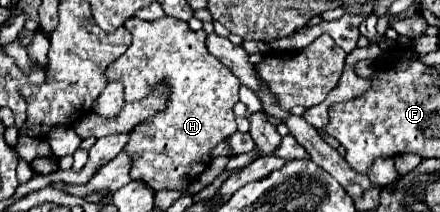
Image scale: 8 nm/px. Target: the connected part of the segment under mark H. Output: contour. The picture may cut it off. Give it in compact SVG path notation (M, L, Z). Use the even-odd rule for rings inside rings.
M131 17L125 21L125 29L131 33L129 49L109 65L105 71L107 81L121 81L125 89L125 101L139 101L153 93L157 85L165 85L169 89L169 99L161 113L155 113L149 121L143 121L129 133L129 143L123 147L125 153L131 157L131 179L145 181L153 191L175 189L185 193L189 185L209 167L211 151L217 143L227 139L237 131L233 105L239 101L239 81L237 77L207 51L205 45L205 31L193 31L185 21L175 17L161 17L157 21L143 21Z

